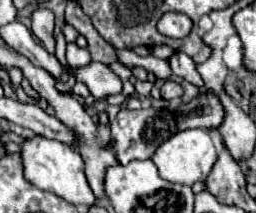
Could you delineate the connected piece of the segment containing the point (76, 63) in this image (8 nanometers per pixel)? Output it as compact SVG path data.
M67 44L67 62L69 62L71 70L79 70L83 66L89 66L91 58L85 48L79 48L77 44Z

